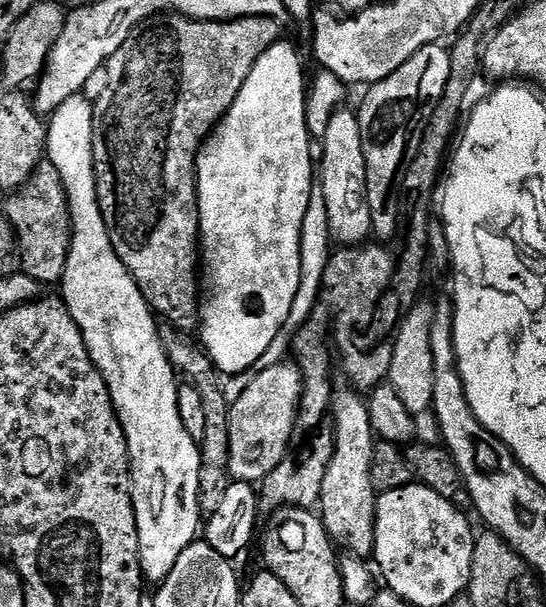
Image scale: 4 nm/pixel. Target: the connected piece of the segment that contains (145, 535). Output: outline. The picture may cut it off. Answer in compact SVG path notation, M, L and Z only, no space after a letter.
M81 94L78 96L72 96L66 102L62 102L62 106L58 106L58 110L52 113L46 124L48 130L46 159L54 166L54 170L58 170L58 174L62 178L64 189L68 195L68 209L72 215L72 245L68 251L68 261L66 262L66 270L64 271L64 279L62 281L62 289L64 288L62 299L64 301L64 305L68 307L68 313L70 313L74 318L76 325L80 327L80 333L84 339L85 346L88 347L90 358L94 362L94 366L102 374L102 378L110 390L110 398L112 399L112 404L116 408L116 416L120 419L120 425L122 426L124 437L128 443L128 463L130 465L130 483L132 485L132 505L134 506L136 525L138 526L140 569L144 571L145 581L152 582L153 580L153 582L159 582L167 578L170 574L170 570L174 570L174 562L178 562L178 554L182 554L182 550L186 550L186 546L190 546L194 543L197 539L196 531L198 531L199 528L201 531L202 528L202 517L200 515L200 507L198 506L200 446L197 440L190 438L190 434L186 434L186 426L182 426L182 417L178 414L178 373L168 360L168 355L164 353L164 344L160 340L160 328L158 327L157 317L154 315L152 308L148 304L147 298L145 298L142 294L142 290L138 285L136 285L136 279L128 273L126 266L118 258L118 254L110 242L110 234L108 233L106 222L102 218L100 199L96 193L96 171L94 170L94 150L92 149L92 110L94 104L91 99L88 101L86 97L87 95Z

